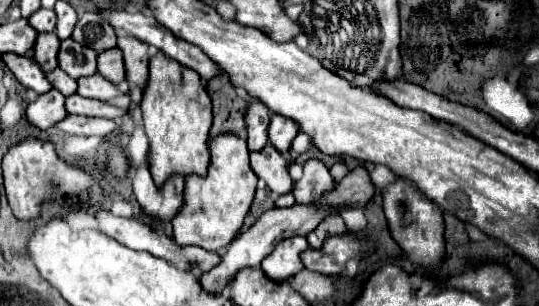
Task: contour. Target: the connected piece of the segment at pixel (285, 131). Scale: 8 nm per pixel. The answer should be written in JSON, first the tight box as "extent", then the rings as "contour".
{"extent":[269,115,299,153],"contour":[[[275,115],[271,119],[269,125],[269,143],[279,151],[279,153],[287,153],[295,135],[299,133],[297,123],[293,123],[291,119],[285,119],[281,115]]]}

